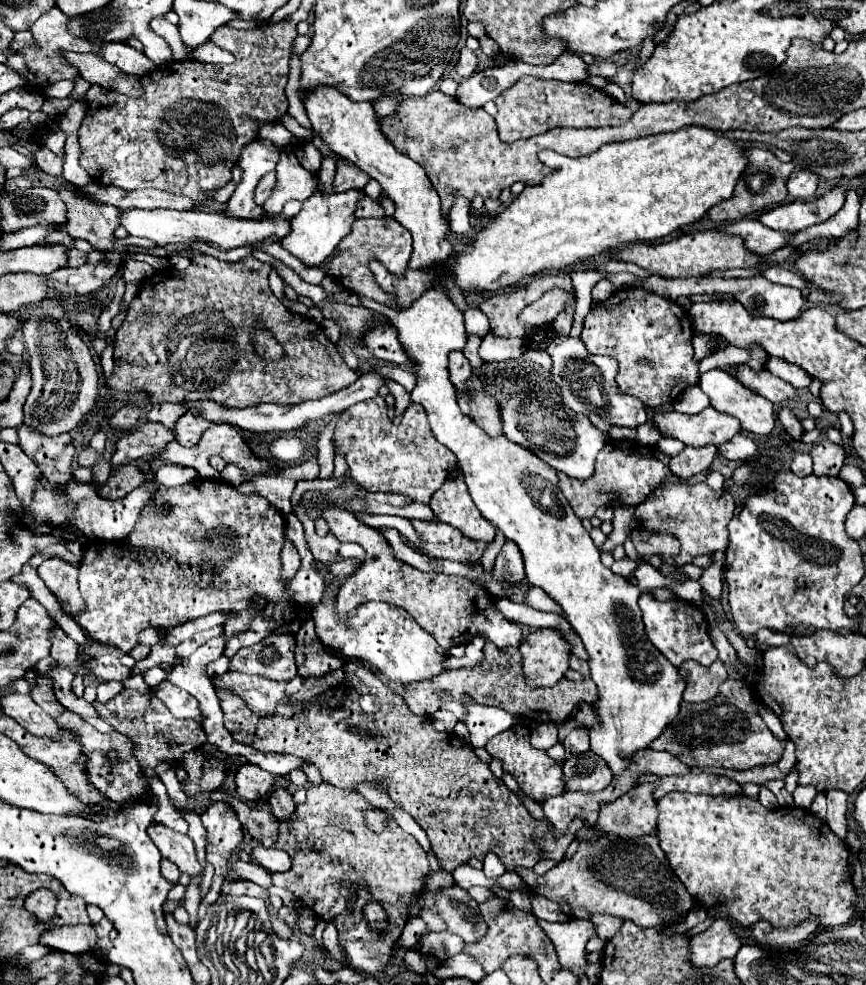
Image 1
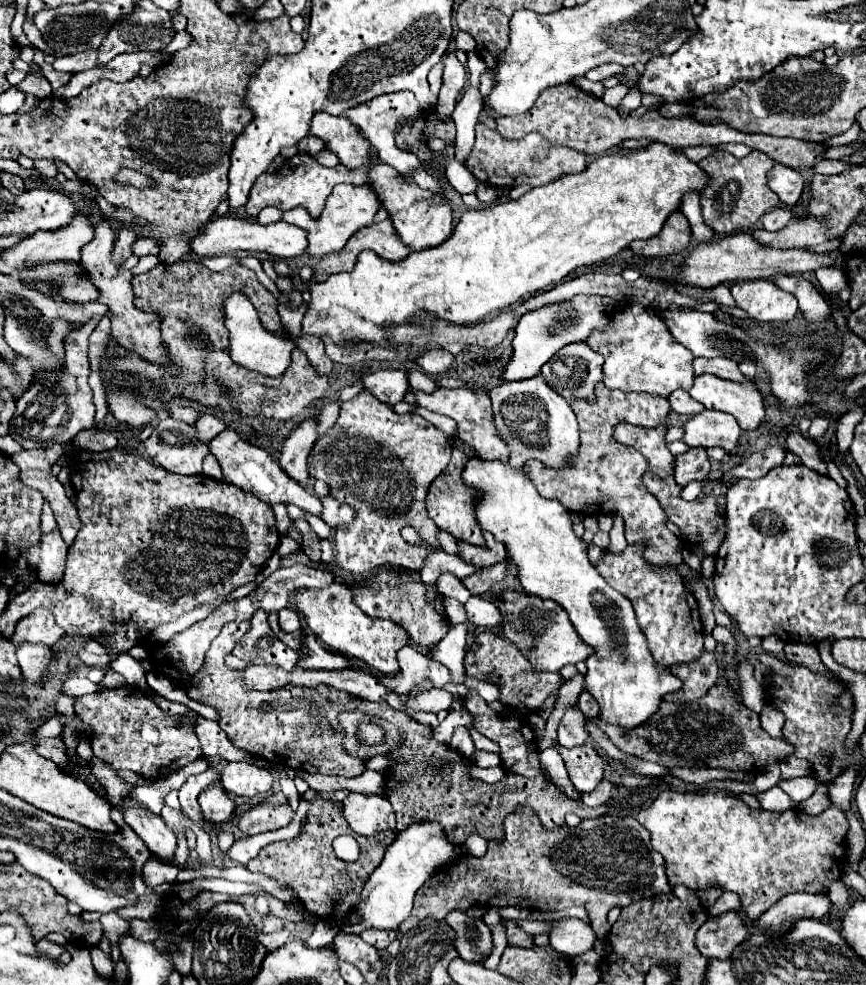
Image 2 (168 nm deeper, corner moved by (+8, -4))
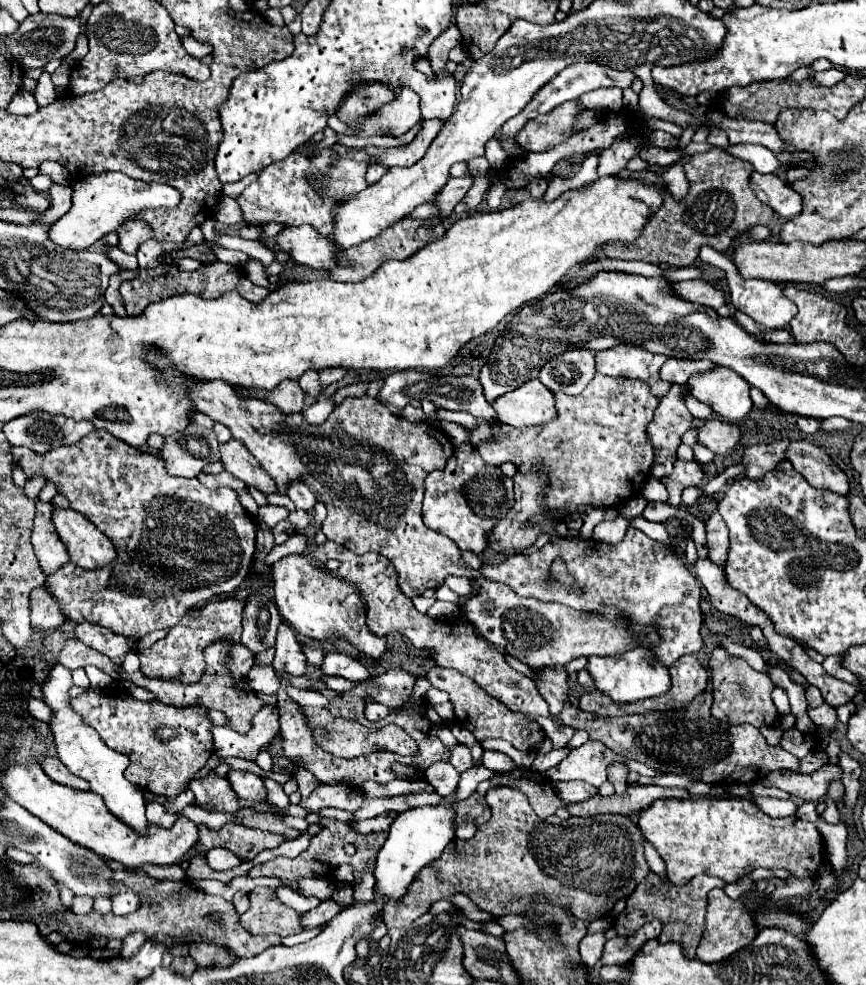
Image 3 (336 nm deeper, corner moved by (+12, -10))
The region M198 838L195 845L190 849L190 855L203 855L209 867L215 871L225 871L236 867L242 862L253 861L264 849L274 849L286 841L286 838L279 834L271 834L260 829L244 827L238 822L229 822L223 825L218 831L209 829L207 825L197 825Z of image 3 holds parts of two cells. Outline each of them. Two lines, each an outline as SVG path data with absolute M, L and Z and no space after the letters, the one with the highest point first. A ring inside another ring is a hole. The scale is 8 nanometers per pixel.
M238 822L226 823L218 831L204 824L197 827L198 838L190 849L190 855L204 856L214 848L223 848L233 852L242 862L248 862L264 849L274 849L286 841L282 835L244 827Z
M214 848L204 856L209 867L215 871L229 870L242 863L233 852L223 848Z

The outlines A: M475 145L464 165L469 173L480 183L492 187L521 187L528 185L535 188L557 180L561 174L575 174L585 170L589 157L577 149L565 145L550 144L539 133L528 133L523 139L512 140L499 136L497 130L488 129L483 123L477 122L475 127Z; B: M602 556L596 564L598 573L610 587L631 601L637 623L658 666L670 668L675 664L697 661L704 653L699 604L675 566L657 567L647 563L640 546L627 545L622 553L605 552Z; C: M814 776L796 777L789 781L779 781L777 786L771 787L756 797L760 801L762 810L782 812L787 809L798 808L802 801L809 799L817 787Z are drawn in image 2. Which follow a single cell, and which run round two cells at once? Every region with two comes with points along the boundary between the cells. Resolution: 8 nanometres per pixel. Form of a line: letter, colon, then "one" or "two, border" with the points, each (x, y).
A: one
B: one
C: two, border (777, 786), (790, 798), (794, 807)

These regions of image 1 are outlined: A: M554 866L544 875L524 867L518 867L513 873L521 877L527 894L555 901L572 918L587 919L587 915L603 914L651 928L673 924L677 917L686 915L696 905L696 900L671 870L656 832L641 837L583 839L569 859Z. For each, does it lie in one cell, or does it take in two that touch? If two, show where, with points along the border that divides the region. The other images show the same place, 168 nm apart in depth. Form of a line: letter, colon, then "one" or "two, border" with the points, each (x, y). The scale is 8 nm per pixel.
A: one

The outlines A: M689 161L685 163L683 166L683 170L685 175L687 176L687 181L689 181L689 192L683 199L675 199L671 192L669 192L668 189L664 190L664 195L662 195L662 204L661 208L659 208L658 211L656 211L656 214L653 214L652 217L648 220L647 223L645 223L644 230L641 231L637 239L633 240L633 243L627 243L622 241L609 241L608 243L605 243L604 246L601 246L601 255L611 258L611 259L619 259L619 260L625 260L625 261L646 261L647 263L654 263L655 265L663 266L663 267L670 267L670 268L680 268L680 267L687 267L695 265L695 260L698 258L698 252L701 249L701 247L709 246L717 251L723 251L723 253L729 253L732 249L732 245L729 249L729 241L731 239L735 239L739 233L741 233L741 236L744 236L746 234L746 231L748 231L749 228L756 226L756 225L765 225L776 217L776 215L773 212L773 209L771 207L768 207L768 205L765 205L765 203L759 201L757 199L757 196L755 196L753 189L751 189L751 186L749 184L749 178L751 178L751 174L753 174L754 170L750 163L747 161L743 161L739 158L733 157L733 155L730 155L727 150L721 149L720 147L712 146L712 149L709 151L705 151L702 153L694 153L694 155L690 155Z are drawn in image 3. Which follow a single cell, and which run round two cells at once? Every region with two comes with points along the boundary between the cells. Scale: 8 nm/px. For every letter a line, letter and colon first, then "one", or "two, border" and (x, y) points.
A: one

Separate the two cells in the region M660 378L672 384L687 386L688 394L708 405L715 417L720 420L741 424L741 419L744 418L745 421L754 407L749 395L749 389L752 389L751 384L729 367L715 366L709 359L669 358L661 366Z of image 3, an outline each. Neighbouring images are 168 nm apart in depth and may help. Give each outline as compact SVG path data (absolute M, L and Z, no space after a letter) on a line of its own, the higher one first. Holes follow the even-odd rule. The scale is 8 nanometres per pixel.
M669 358L660 370L661 380L686 386L687 380L697 372L713 370L716 367L709 359Z
M717 365L713 370L697 372L686 386L688 394L708 405L720 420L741 424L754 407L749 395L751 384L729 367Z

